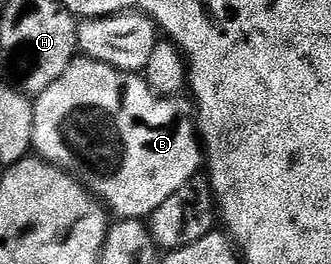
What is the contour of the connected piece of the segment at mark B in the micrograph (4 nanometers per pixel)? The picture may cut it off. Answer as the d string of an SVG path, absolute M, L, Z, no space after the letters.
M79 55L68 66L68 70L64 70L64 74L60 74L60 78L56 78L56 82L52 82L52 86L48 86L48 90L44 90L34 100L34 146L33 151L37 153L41 159L48 164L57 164L58 167L66 169L71 174L78 174L82 164L95 164L100 171L106 176L94 176L88 180L89 191L93 192L107 209L115 217L123 220L142 220L149 218L167 198L172 198L172 194L176 194L176 190L180 190L180 186L184 186L194 176L199 175L200 169L204 164L204 148L200 143L199 133L196 131L196 120L192 115L192 104L189 99L182 100L181 95L159 95L150 88L144 75L136 72L121 72L118 68L100 62L99 60L91 60L90 57Z

